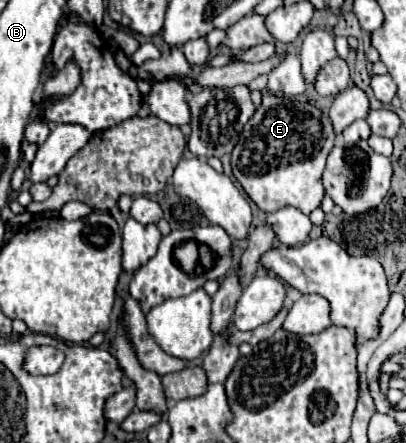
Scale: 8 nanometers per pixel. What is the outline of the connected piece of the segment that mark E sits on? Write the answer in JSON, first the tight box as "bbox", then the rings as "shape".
{"bbox":[232,94,336,214],"shape":[[[262,94],[262,104],[246,122],[240,140],[232,150],[232,172],[262,212],[270,214],[282,206],[294,206],[300,212],[310,214],[324,198],[322,170],[334,140],[336,136],[328,116],[312,104]]]}

